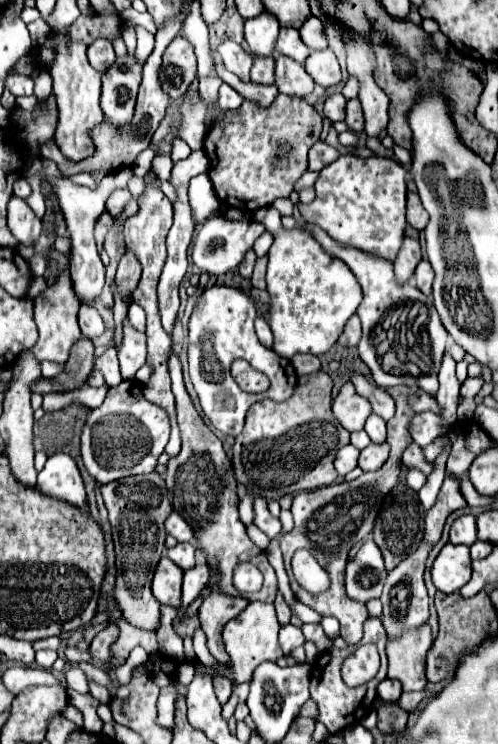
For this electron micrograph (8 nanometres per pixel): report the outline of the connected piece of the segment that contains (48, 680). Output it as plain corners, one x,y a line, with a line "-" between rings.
23,664
8,668
2,676
2,681
7,686
7,690
13,692
14,696
19,694
21,690
25,690
27,686
62,685
51,672
37,668
37,666
23,666

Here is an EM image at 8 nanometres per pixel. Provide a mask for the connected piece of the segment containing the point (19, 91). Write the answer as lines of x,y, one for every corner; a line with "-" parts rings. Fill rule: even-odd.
9,74
5,81
5,88
15,96
32,96
34,94
34,81
30,76

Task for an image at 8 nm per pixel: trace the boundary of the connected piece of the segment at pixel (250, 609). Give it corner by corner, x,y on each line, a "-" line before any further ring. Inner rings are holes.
249,602
247,608
233,618
231,622
227,622
227,626
223,628
223,642
225,642
225,650
229,654
229,664
219,664
217,668
205,668
205,672
213,678
215,674
225,676
227,680
231,680
233,684
243,684
251,680
253,670
265,662
271,660
275,662
277,658
283,656
279,644
277,644
277,634
279,634
279,622
273,610
273,604
269,602

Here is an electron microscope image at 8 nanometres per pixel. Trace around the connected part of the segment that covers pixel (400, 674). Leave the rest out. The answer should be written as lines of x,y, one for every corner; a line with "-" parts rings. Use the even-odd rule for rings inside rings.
423,624
413,630
405,630
399,638
387,640
389,678
403,684
403,690
423,690
425,678
425,650
429,650
431,626

